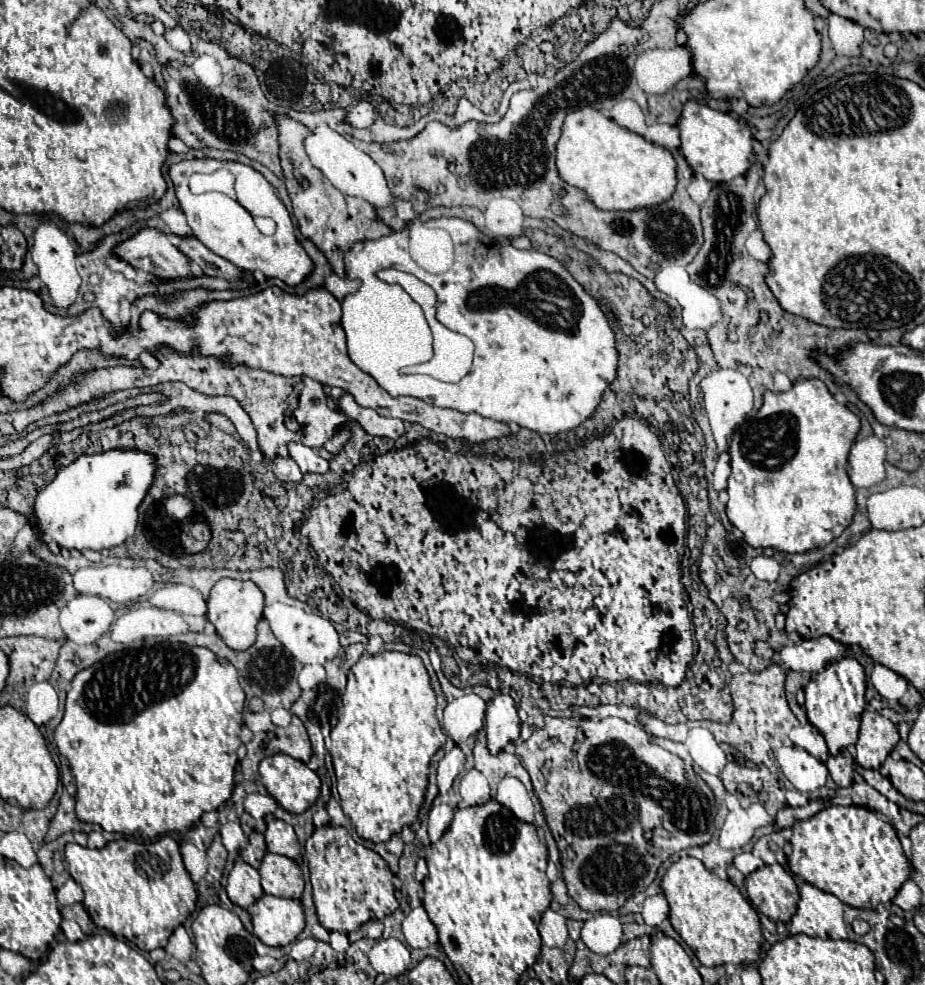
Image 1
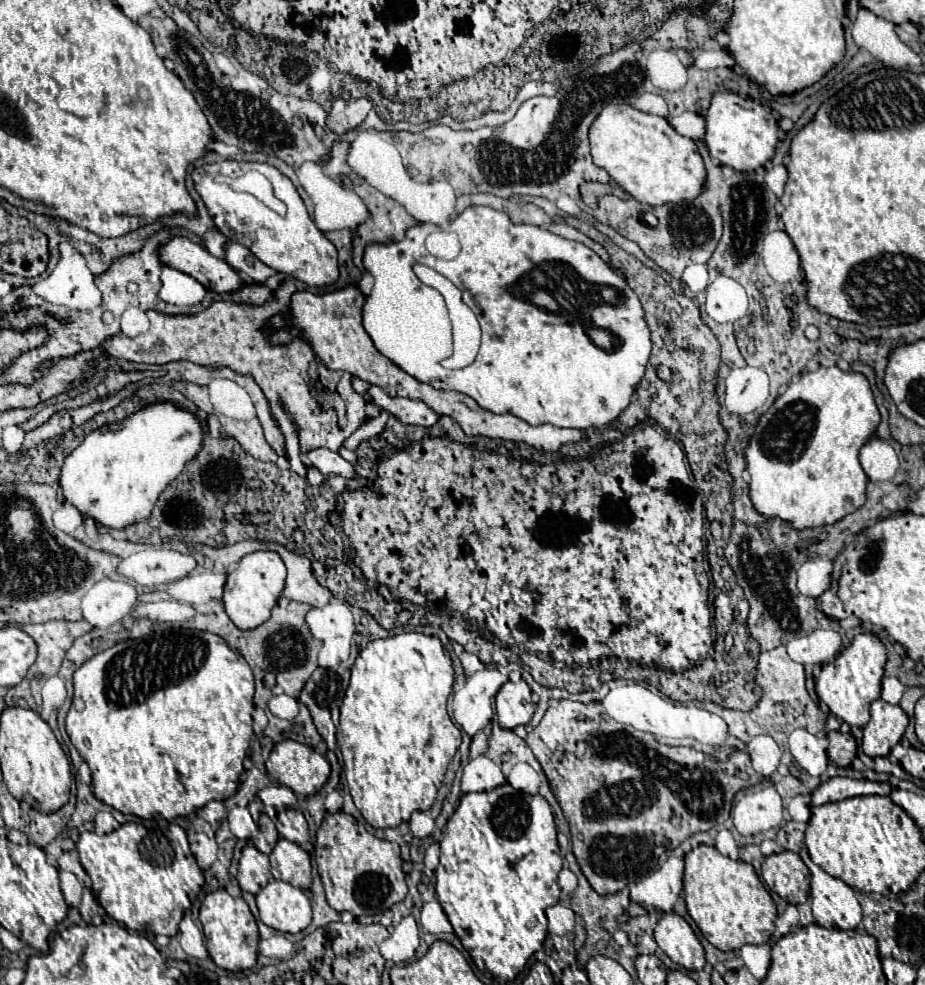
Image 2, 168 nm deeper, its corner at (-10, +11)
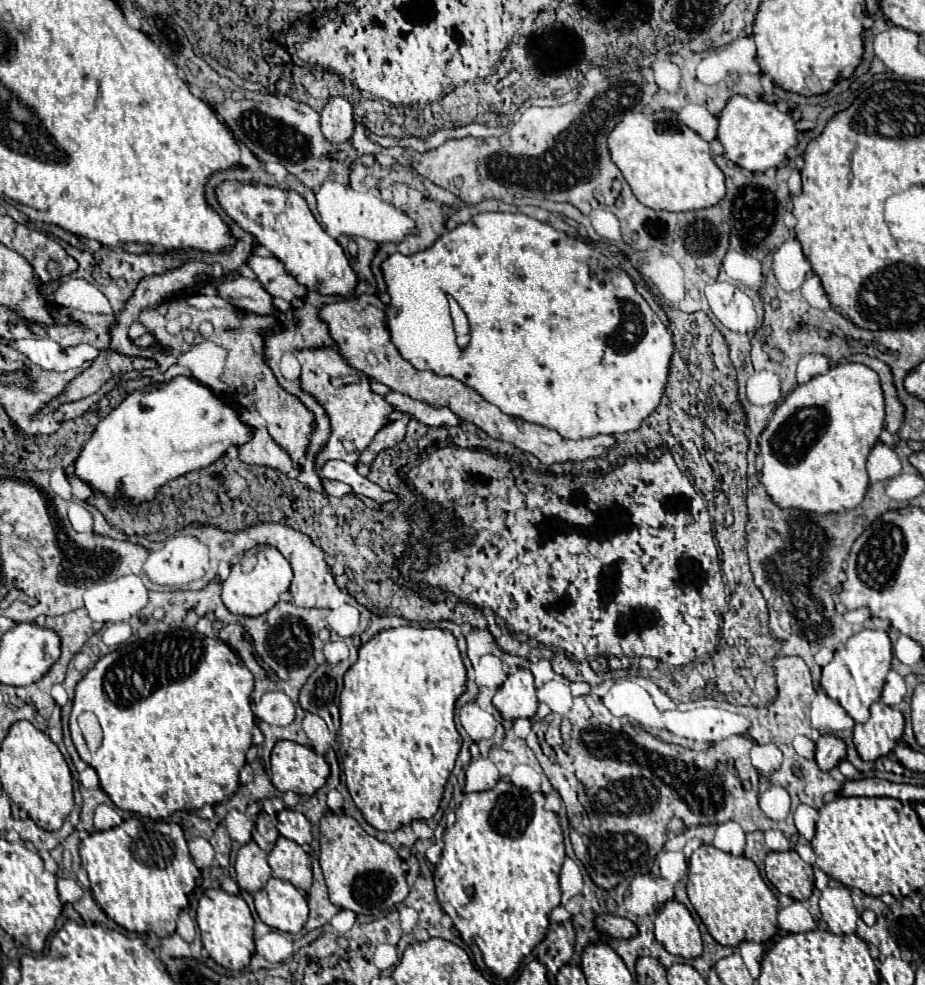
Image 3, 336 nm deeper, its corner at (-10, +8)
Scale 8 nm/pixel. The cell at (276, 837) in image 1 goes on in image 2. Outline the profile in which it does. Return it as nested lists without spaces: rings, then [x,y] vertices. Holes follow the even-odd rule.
[[[286,808],[286,810],[276,812],[276,828],[282,838],[296,842],[300,846],[304,846],[310,840],[308,824],[306,824],[306,818],[300,810]]]

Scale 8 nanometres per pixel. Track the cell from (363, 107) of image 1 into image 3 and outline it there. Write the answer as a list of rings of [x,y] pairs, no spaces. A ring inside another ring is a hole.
[[[334,97],[322,109],[322,135],[332,143],[346,143],[354,135],[352,105],[344,97]]]

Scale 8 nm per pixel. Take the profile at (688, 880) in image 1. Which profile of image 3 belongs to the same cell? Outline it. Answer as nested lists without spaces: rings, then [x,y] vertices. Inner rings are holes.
[[[700,845],[688,865],[688,899],[706,925],[716,943],[724,947],[738,947],[742,941],[766,943],[778,931],[778,901],[770,887],[762,881],[758,867],[744,855],[730,855]]]

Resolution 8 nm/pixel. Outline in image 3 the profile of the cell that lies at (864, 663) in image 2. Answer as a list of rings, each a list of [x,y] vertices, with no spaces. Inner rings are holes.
[[[860,631],[858,635],[850,637],[844,647],[834,653],[834,659],[822,667],[820,687],[824,693],[840,703],[844,711],[854,719],[854,723],[866,723],[870,717],[870,705],[880,699],[886,673],[890,671],[892,661],[892,645],[886,631]]]

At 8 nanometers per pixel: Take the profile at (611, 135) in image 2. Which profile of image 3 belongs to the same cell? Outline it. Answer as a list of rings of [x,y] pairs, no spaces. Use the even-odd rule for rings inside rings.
[[[628,111],[608,135],[612,163],[622,171],[634,197],[662,211],[694,211],[716,205],[724,193],[724,173],[710,157],[708,141],[678,121],[676,113],[658,111],[652,115]]]

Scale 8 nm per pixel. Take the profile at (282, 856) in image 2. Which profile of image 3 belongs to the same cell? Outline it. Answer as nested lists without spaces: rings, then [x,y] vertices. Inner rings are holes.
[[[278,837],[274,849],[268,855],[268,865],[272,867],[272,877],[288,881],[296,889],[308,893],[312,885],[312,867],[308,853],[298,843]]]

